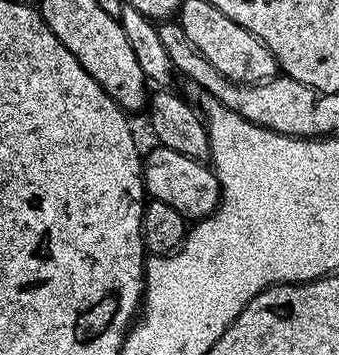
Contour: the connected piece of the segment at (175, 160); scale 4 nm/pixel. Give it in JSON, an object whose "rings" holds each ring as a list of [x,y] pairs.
{"rings":[[[163,147],[155,148],[149,153],[147,150],[146,156],[143,158],[145,194],[153,201],[161,201],[174,207],[174,211],[178,211],[178,215],[182,215],[192,223],[200,221],[204,217],[212,216],[212,212],[220,205],[220,184],[215,172],[204,161],[190,159],[190,155],[182,155],[178,151],[170,151]]]}

